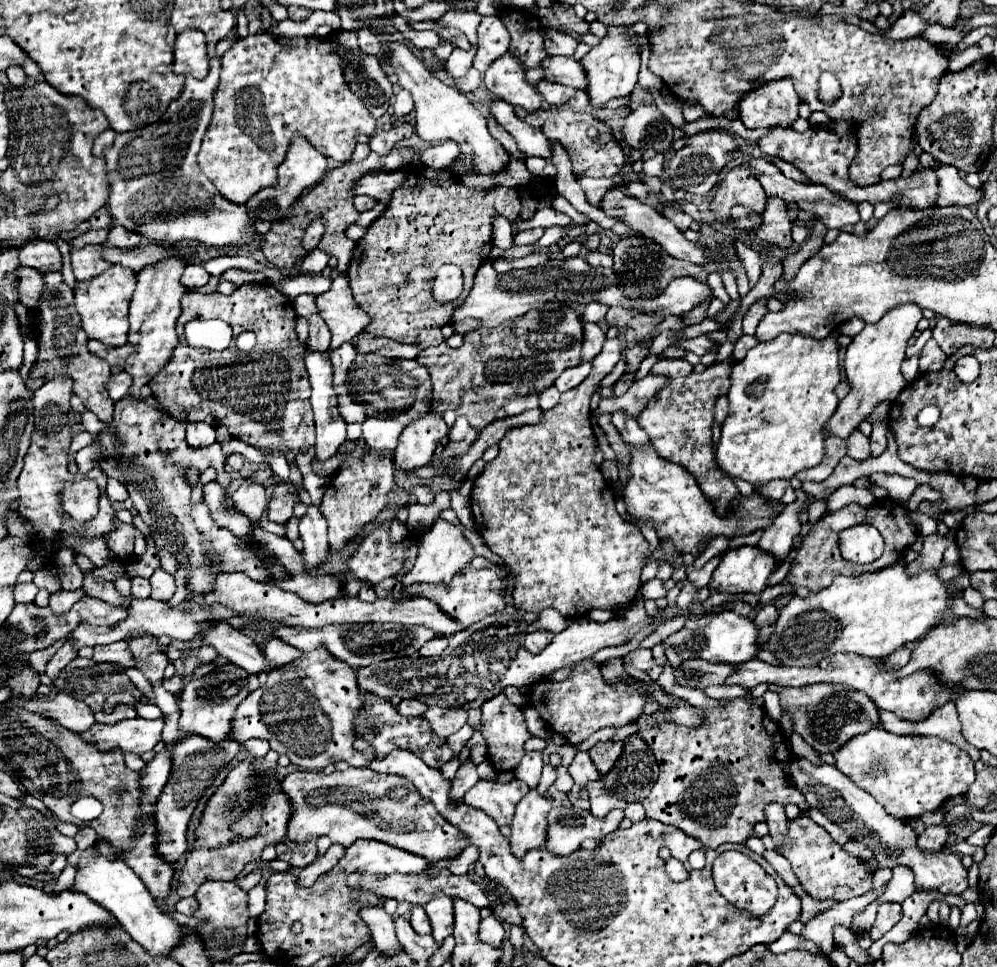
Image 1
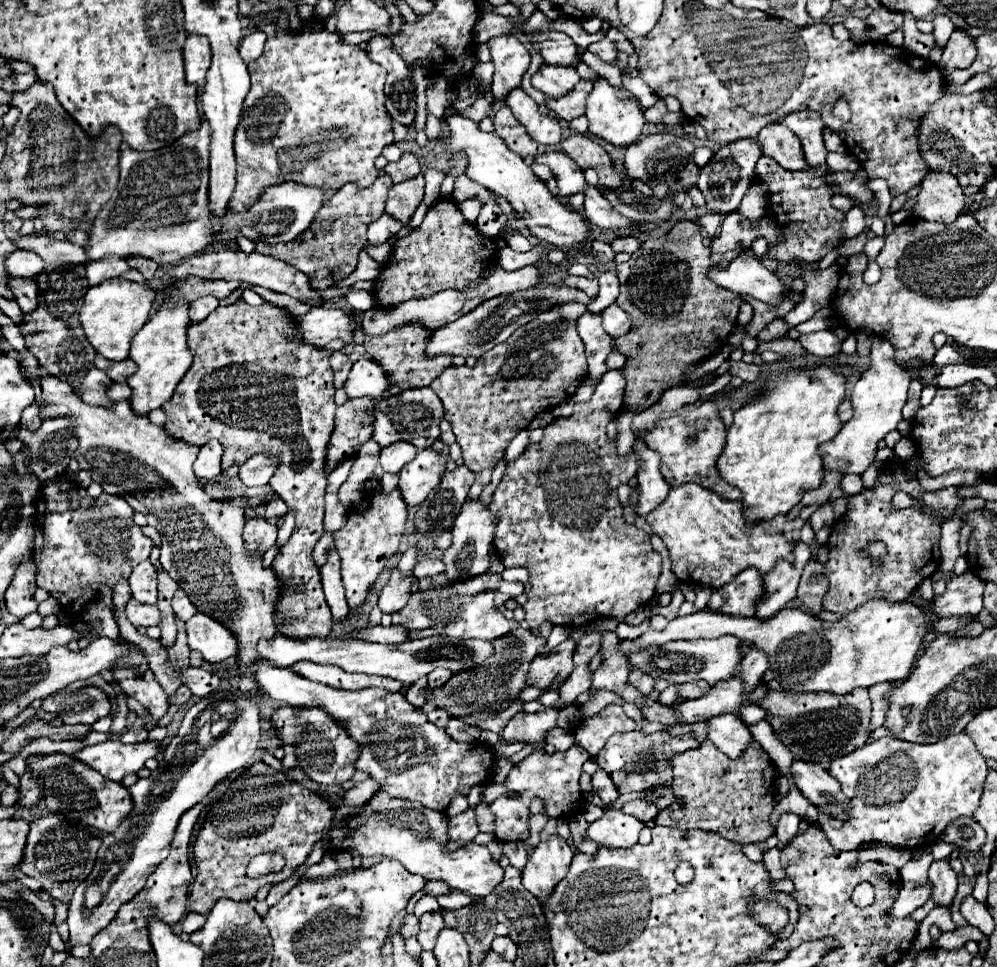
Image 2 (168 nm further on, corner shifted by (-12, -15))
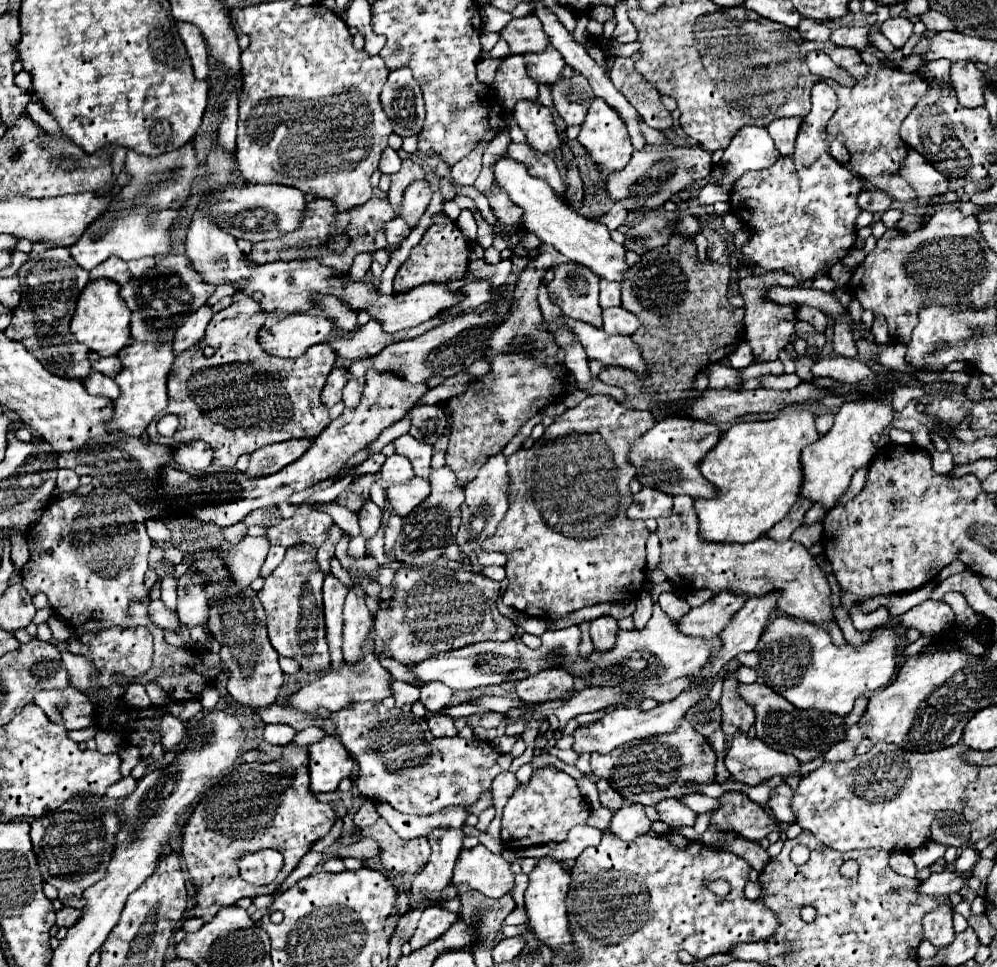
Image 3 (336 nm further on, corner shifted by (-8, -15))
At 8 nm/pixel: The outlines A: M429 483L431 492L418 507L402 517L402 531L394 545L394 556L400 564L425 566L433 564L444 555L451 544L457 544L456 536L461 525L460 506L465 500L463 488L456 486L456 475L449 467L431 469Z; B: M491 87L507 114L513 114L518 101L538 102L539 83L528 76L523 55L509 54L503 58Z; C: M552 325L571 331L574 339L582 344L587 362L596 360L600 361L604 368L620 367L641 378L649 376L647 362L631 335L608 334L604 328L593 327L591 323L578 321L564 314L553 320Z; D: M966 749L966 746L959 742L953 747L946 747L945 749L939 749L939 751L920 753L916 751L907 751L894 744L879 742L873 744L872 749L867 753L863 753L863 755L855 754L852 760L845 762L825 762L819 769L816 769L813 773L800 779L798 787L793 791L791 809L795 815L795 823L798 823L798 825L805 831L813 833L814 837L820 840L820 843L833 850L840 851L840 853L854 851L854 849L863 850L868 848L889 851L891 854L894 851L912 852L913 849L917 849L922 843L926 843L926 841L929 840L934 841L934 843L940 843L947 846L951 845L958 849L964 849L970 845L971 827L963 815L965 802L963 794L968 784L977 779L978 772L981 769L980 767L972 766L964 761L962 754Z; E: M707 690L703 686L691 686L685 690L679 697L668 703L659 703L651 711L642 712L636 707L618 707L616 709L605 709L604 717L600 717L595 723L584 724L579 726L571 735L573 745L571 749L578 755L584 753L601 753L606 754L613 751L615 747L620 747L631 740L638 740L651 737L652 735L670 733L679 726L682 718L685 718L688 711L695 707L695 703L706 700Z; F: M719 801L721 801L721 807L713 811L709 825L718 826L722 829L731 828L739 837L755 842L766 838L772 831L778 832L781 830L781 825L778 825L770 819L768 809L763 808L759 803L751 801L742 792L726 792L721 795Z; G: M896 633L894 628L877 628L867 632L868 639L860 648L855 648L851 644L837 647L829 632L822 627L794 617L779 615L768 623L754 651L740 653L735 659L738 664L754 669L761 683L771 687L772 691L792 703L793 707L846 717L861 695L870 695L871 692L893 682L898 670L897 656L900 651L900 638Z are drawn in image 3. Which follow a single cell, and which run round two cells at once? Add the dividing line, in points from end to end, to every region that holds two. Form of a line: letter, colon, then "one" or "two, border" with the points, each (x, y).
A: one
B: one
C: one
D: two, border (962, 813), (948, 809), (940, 811), (930, 823), (931, 839)
E: one
F: one
G: one

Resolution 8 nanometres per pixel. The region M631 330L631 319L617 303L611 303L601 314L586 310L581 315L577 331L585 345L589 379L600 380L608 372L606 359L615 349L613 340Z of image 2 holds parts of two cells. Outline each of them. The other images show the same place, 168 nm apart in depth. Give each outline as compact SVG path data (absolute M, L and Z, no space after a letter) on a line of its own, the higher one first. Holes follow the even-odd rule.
M611 303L609 307L603 309L601 317L604 331L612 336L613 340L632 330L631 319L617 303Z
M585 311L577 321L578 336L585 345L589 379L600 380L608 372L606 359L614 348L613 337L602 327L601 314Z

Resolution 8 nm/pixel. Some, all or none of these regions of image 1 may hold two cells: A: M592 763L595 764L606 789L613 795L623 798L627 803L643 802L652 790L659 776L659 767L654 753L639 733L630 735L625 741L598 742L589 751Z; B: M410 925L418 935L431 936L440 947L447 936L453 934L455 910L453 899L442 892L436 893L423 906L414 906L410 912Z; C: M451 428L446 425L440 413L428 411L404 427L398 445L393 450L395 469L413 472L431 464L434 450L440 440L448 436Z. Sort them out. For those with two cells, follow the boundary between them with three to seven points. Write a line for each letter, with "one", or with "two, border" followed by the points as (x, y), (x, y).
A: two, border (625, 741), (621, 754), (611, 770), (601, 775)
B: two, border (423, 906), (430, 926), (430, 935)
C: one

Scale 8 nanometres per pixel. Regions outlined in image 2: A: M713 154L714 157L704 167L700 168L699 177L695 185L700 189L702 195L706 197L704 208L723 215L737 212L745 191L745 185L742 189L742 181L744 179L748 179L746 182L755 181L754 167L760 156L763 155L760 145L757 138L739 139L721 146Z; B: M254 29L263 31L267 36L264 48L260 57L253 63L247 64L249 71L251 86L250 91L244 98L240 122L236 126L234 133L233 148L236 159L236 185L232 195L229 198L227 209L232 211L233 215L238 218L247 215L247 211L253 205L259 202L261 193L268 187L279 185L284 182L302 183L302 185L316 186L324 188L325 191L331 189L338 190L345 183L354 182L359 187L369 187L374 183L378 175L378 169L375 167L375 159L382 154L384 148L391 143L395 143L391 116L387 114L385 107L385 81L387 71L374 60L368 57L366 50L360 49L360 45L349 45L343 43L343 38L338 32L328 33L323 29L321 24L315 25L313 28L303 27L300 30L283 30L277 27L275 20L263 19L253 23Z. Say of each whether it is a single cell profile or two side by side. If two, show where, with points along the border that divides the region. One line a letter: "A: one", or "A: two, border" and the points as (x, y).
A: one
B: one

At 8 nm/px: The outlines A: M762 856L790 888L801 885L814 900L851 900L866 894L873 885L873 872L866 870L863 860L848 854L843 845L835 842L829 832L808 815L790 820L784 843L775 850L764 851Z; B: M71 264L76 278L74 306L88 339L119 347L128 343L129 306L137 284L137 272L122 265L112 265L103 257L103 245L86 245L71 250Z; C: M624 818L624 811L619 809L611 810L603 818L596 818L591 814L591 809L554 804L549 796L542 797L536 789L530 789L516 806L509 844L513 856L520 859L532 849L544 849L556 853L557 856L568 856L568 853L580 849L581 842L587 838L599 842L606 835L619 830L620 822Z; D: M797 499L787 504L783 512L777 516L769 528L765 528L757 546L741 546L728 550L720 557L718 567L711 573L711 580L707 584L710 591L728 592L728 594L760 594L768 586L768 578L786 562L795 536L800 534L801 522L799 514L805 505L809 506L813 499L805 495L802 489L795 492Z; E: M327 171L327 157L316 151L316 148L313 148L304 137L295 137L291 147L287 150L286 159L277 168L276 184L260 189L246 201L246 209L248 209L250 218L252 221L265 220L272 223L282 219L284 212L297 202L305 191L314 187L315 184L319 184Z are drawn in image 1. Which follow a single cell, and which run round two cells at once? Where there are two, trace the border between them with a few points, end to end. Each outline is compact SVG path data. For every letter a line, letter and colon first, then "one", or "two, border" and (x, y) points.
A: two, border (775, 851), (788, 860), (794, 877), (800, 884)
B: two, border (112, 265), (88, 280), (77, 281)
C: two, border (554, 804), (548, 813), (548, 825), (543, 848)
D: two, border (756, 546), (768, 553), (776, 561), (777, 566)
E: one

